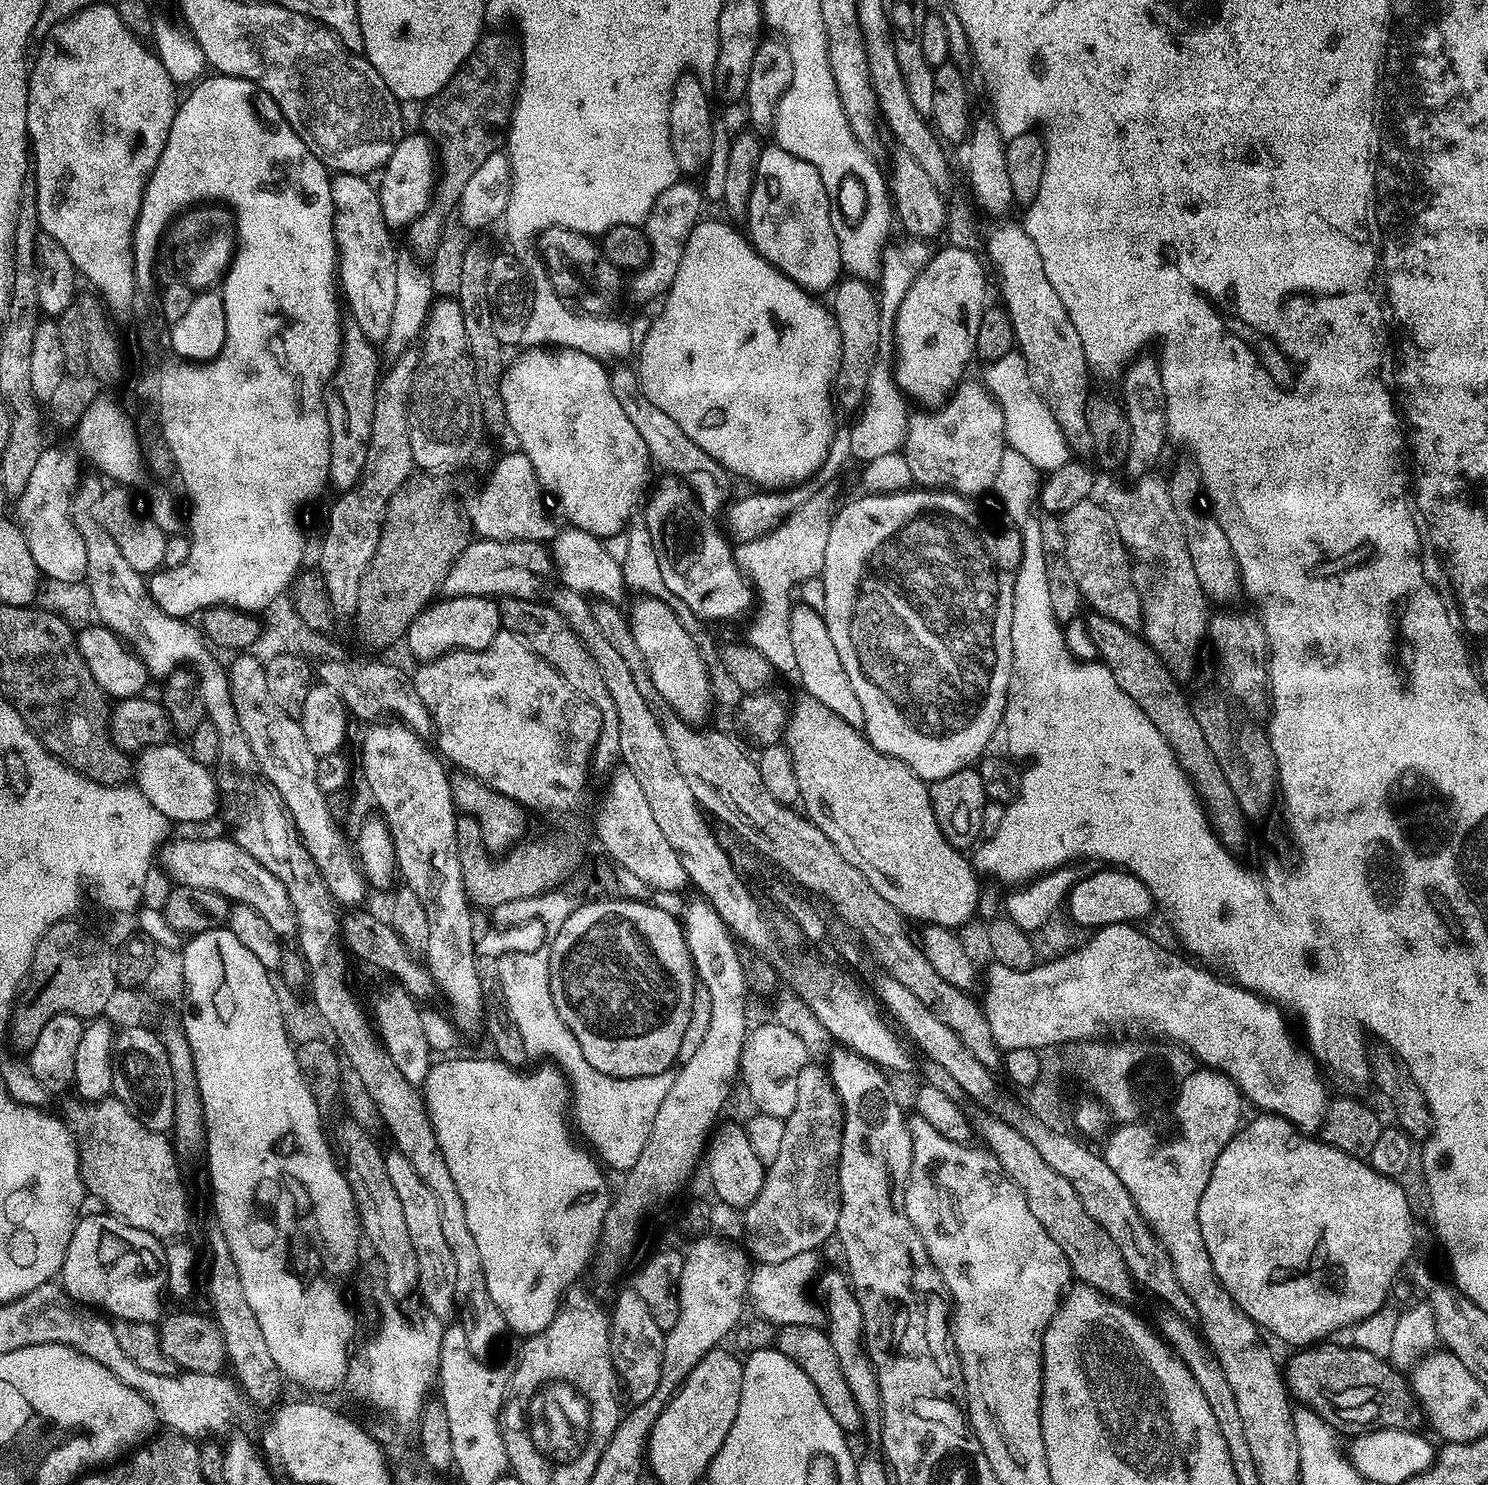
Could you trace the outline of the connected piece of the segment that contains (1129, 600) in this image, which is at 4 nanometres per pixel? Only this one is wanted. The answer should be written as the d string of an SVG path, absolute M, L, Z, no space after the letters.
M1091 498L1078 502L1078 506L1070 506L1070 510L1063 513L1063 527L1066 540L1066 561L1070 571L1074 574L1078 590L1083 596L1083 603L1092 607L1091 611L1098 616L1105 616L1113 620L1118 626L1129 630L1140 630L1144 627L1144 610L1138 598L1138 590L1134 586L1132 577L1132 557L1128 554L1128 547L1122 542L1118 534L1118 526L1114 518L1100 504L1095 504Z

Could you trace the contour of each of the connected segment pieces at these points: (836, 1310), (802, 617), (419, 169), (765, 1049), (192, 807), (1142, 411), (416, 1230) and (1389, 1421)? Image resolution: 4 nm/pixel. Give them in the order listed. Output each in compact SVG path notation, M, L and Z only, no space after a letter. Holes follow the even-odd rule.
M828 1268L819 1273L820 1292L824 1295L824 1316L828 1319L826 1331L830 1338L830 1346L834 1346L834 1354L838 1354L838 1364L842 1366L842 1374L846 1377L846 1386L854 1394L859 1410L864 1414L866 1432L879 1437L882 1432L882 1413L880 1410L880 1391L878 1378L872 1369L872 1359L864 1349L864 1323L862 1322L862 1306L858 1306L858 1298L852 1292L852 1282L843 1271Z
M807 604L795 605L790 618L790 639L797 659L795 673L797 678L800 678L803 688L808 692L807 697L826 706L831 713L836 714L852 729L863 729L865 715L862 714L862 706L859 705L858 696L854 694L853 687L849 684L838 650L835 649L829 631L826 630L823 615Z
M417 130L413 134L405 134L398 146L394 146L394 154L384 163L379 173L378 191L382 214L389 228L399 230L403 224L411 225L420 219L434 204L434 182L432 171L438 168L438 148L431 136ZM433 196L433 200L432 200Z
M760 1025L751 1029L744 1042L740 1072L749 1098L756 1103L755 1111L761 1116L787 1120L794 1110L794 1102L798 1102L798 1074L809 1064L810 1057L800 1034L780 1025Z
M175 742L145 749L134 764L134 784L169 822L200 824L218 812L216 777Z
M1139 353L1126 367L1123 373L1122 398L1120 402L1130 426L1130 438L1124 452L1126 472L1131 479L1145 475L1148 464L1154 463L1160 456L1165 442L1168 442L1168 419L1165 417L1165 390L1162 386L1159 359L1152 353Z
M397 1150L385 1151L384 1166L386 1178L390 1180L390 1186L394 1186L394 1194L398 1196L398 1202L402 1204L402 1215L406 1218L406 1231L410 1233L410 1246L414 1246L414 1258L418 1262L418 1293L425 1300L431 1311L443 1313L444 1304L454 1300L456 1290L455 1272L458 1266L454 1266L454 1254L450 1254L450 1246L446 1237L442 1235L440 1215L438 1215L438 1202L426 1182L418 1178L418 1170L410 1164L410 1158Z
M1332 1342L1305 1347L1297 1351L1300 1353L1288 1368L1286 1364L1286 1383L1291 1395L1348 1438L1383 1428L1405 1427L1412 1416L1412 1402L1414 1406L1409 1377L1401 1369L1393 1368L1385 1357L1366 1354L1366 1350L1347 1343L1328 1343Z

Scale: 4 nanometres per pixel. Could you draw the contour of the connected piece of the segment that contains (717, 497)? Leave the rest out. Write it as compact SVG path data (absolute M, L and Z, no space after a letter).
M624 370L618 374L613 373L611 377L614 398L618 398L626 418L630 418L631 424L638 429L638 434L642 434L642 442L646 442L649 457L655 463L657 460L664 467L665 473L679 476L680 479L685 480L688 488L696 496L699 505L702 506L703 512L711 516L715 515L715 510L723 506L730 494L731 479L727 471L716 460L710 458L696 442L686 438L686 434L682 434L682 426L678 426L678 422L674 422L674 418L662 414L662 410L658 410L658 406L654 406L643 396L635 371Z

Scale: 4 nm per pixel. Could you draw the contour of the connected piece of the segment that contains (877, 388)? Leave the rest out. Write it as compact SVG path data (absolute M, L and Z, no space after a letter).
M908 238L905 244L889 243L880 259L878 277L878 299L880 301L880 345L876 360L872 363L870 378L866 386L864 403L855 413L856 421L850 424L850 450L853 461L867 462L885 454L894 454L904 446L904 435L908 429L910 415L909 401L898 386L894 371L894 329L896 315L902 306L902 298L906 298L906 290L914 286L914 278L928 263L930 248L920 238Z

